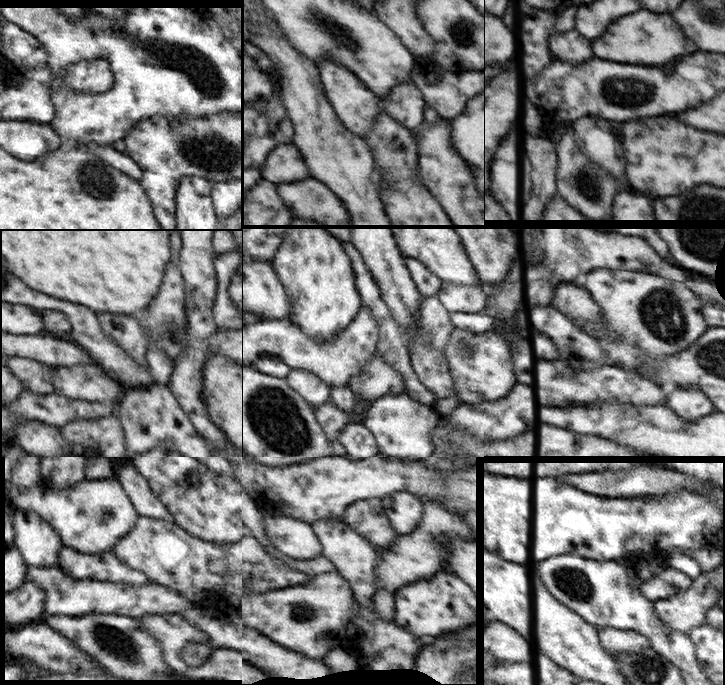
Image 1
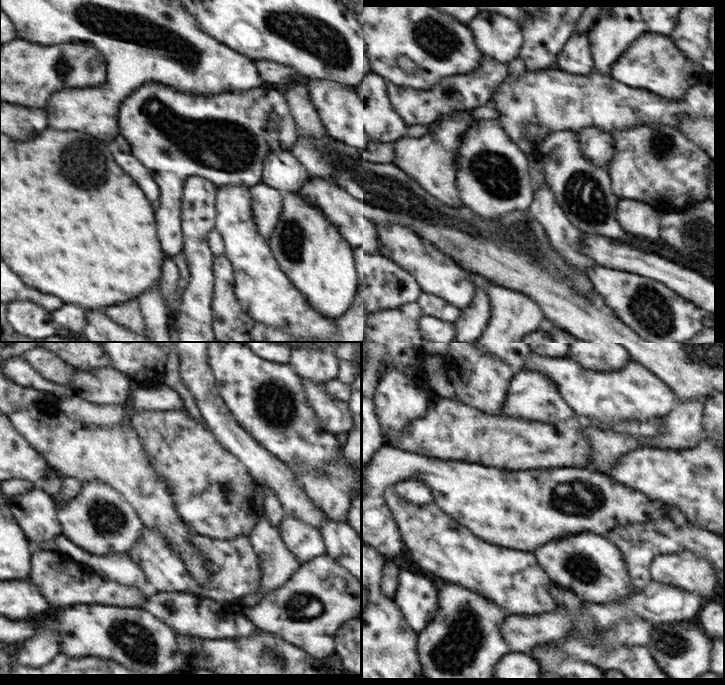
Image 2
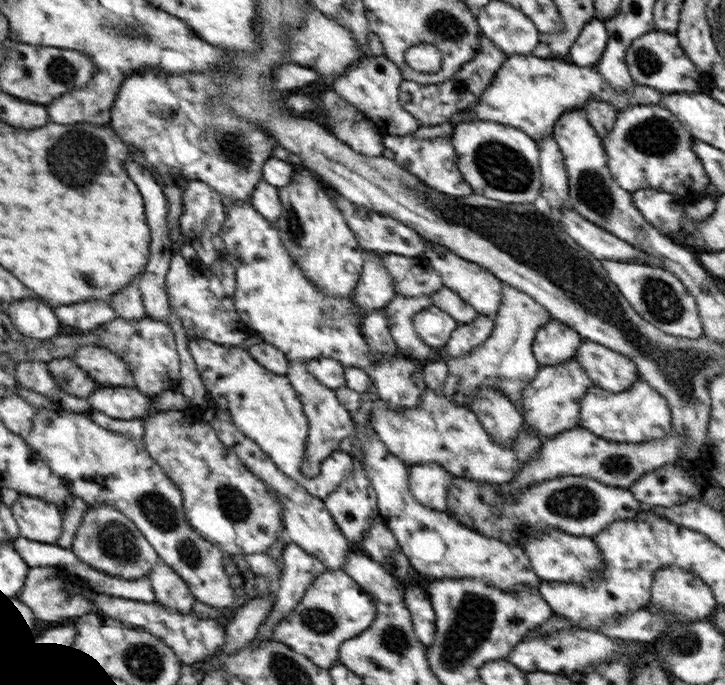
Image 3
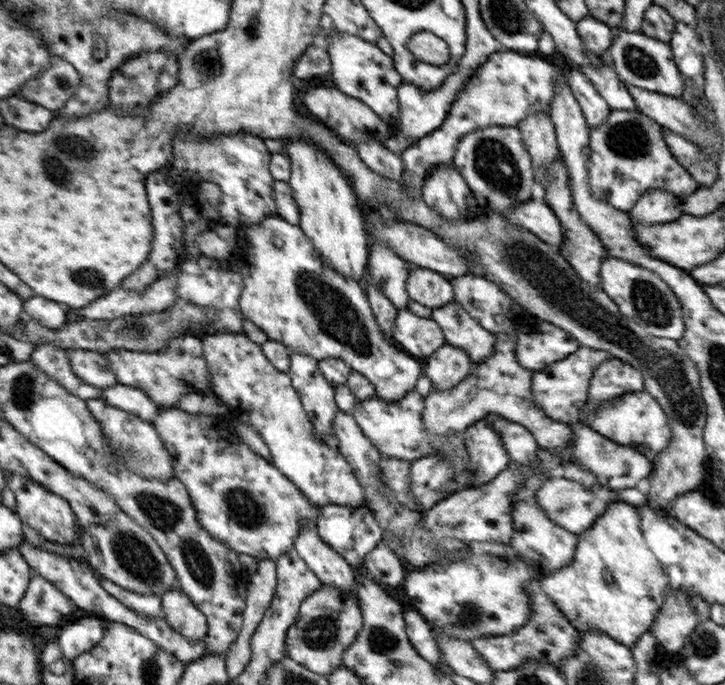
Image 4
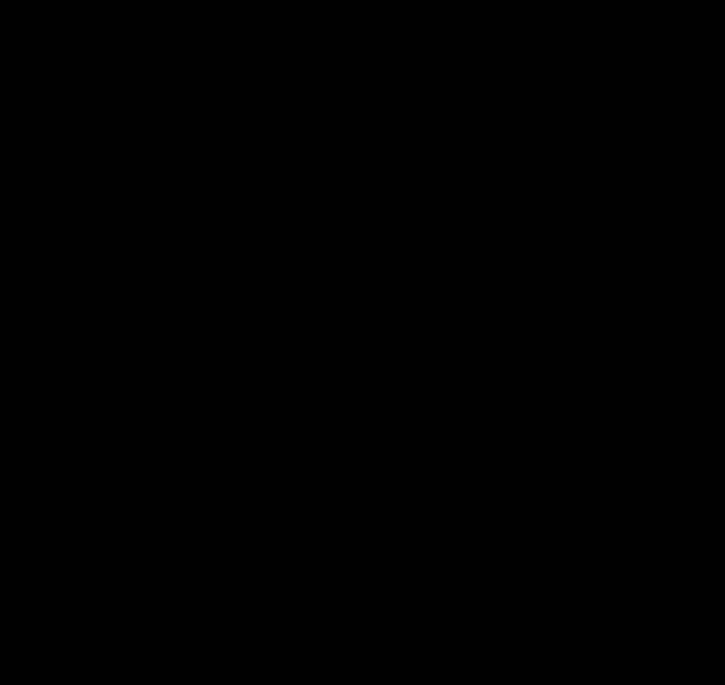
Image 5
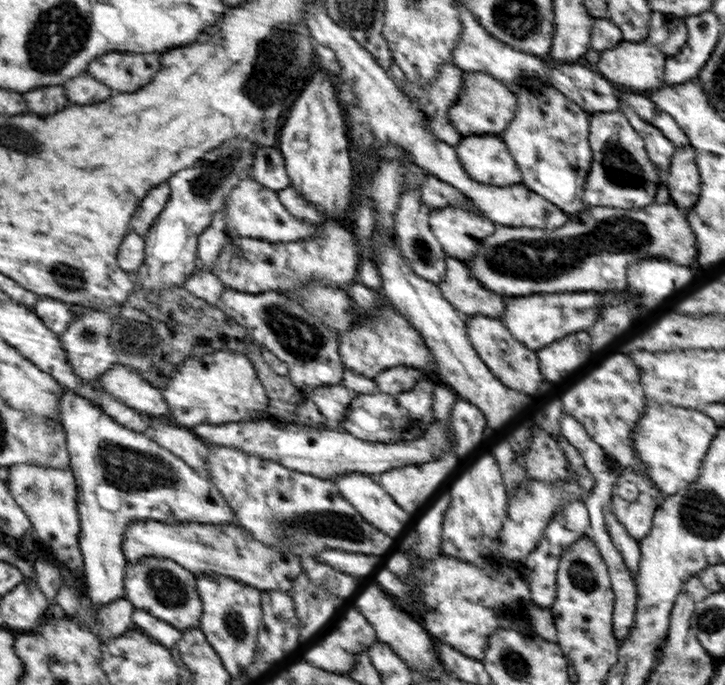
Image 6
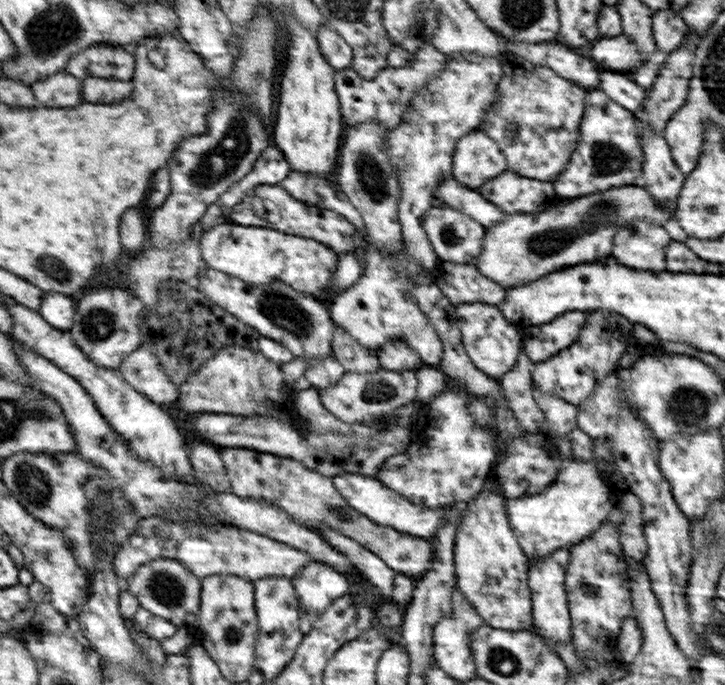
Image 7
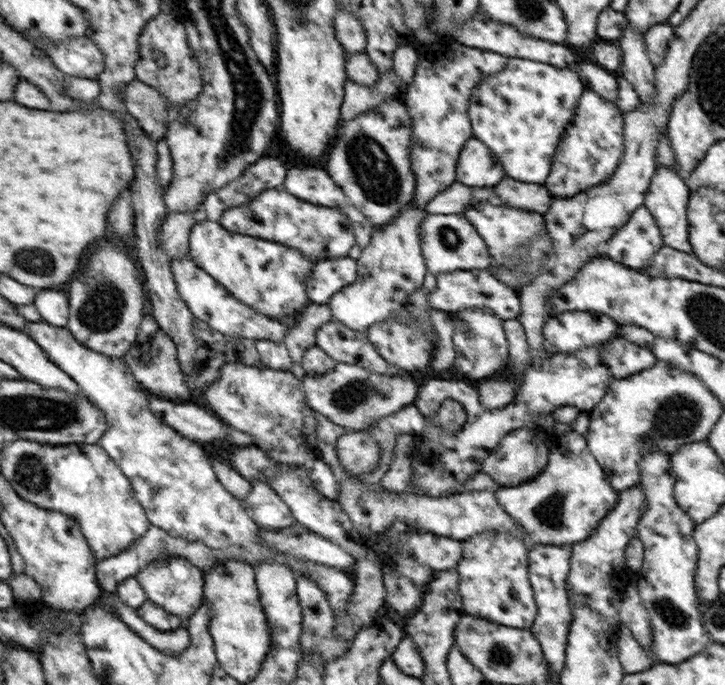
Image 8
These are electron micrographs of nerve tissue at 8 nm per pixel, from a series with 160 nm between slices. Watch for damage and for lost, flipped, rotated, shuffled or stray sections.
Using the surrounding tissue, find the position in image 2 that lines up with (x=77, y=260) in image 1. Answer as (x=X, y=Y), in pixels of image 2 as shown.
(x=81, y=261)

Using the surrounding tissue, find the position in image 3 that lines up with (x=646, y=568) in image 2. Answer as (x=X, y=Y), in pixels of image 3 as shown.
(x=649, y=575)

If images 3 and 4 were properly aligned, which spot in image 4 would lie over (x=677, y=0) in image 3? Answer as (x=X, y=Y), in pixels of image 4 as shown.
(x=671, y=4)

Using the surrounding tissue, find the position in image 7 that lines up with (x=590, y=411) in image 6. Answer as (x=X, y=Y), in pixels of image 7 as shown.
(x=601, y=430)

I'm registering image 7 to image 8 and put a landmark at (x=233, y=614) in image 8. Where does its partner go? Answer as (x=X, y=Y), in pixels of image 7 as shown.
(x=235, y=621)

